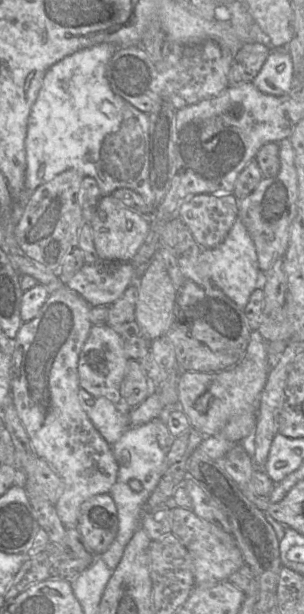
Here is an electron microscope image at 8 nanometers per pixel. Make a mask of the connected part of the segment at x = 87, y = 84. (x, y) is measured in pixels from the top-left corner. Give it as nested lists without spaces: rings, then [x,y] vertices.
[[[101,43],[98,45],[94,45],[79,50],[63,58],[56,64],[52,65],[46,71],[41,88],[32,106],[28,120],[27,134],[25,139],[26,163],[27,163],[26,173],[25,173],[25,185],[21,194],[16,197],[22,209],[25,209],[32,194],[39,186],[51,181],[57,175],[68,169],[76,169],[80,171],[84,176],[89,176],[94,178],[97,182],[97,185],[101,191],[102,196],[111,196],[112,192],[117,189],[128,188],[139,193],[143,197],[144,201],[148,206],[153,206],[155,201],[155,195],[149,183],[149,116],[148,114],[135,108],[133,105],[128,103],[122,97],[115,94],[112,91],[106,78],[107,64],[118,49],[119,48],[116,45],[111,43]]]

